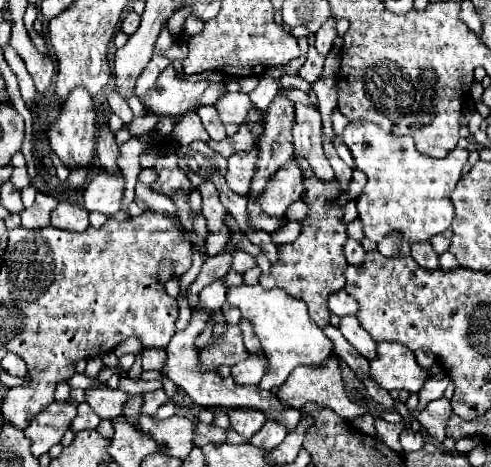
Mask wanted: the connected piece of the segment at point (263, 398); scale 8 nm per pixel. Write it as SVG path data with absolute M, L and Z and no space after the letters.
M199 308L199 312L193 312L191 316L191 322L189 326L183 330L183 332L177 332L173 338L171 338L171 344L165 348L167 350L167 362L161 370L161 374L165 378L169 378L171 382L175 382L181 390L187 392L187 396L199 404L199 406L223 406L223 408L253 408L253 410L263 410L265 414L269 412L269 418L281 422L289 432L297 428L299 424L299 410L297 408L287 408L287 404L283 406L281 400L269 392L269 390L259 390L259 386L241 386L241 384L235 384L235 380L231 376L227 378L221 378L217 370L205 370L201 368L199 364L199 356L197 356L197 350L193 346L195 338L205 330L207 322L209 322L209 312L203 312L203 308Z

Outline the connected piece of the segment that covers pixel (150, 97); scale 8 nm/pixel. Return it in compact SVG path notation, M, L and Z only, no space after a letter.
M169 66L165 68L157 82L155 88L149 90L141 102L143 106L157 114L157 116L175 116L175 114L185 114L189 108L195 106L195 102L201 98L205 88L211 82L201 80L201 82L189 82L189 80L177 80L175 68Z

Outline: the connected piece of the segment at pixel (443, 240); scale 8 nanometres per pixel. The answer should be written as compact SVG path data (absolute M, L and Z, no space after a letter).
M449 230L443 232L443 234L437 234L435 238L431 238L431 246L435 248L437 254L443 254L449 248L449 244L451 244L451 232Z

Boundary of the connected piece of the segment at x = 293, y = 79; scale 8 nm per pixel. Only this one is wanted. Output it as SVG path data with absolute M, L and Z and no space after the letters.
M298 73L292 75L283 75L280 80L280 87L282 89L296 88L303 90L305 93L313 90L313 84L303 80L303 78L301 78Z

